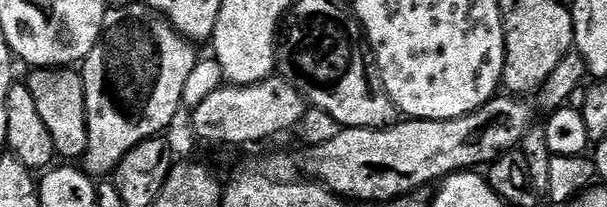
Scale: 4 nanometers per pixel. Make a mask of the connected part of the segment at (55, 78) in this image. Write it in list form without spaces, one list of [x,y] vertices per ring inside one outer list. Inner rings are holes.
[[[41,67],[29,72],[26,82],[30,89],[30,97],[34,97],[34,106],[38,108],[38,114],[50,133],[50,141],[54,141],[57,156],[64,161],[83,160],[88,149],[88,118],[83,74],[68,67]]]

